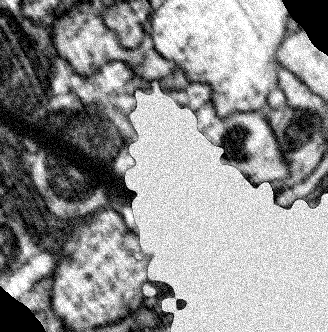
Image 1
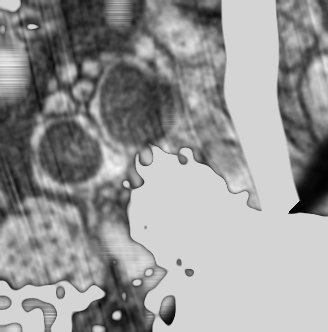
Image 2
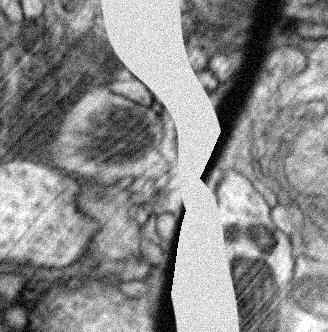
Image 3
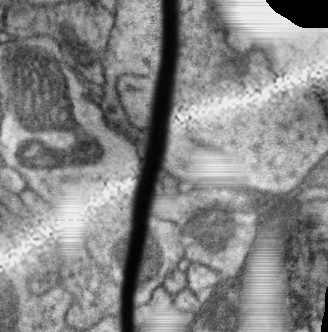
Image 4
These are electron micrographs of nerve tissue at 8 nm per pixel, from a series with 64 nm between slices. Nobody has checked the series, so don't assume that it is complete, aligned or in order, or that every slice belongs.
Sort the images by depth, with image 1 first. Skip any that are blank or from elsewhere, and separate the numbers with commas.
1, 2, 3, 4

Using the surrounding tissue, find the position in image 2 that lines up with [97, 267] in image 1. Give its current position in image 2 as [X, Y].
[42, 242]

